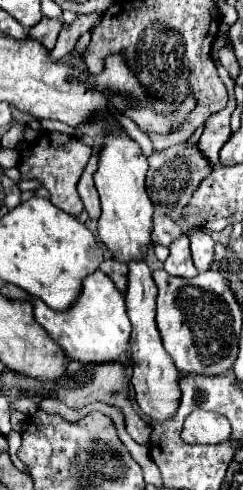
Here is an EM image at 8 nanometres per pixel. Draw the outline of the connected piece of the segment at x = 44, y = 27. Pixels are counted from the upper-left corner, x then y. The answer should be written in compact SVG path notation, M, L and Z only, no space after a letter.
M42 18L34 28L28 30L28 34L32 38L36 38L40 44L44 44L46 48L54 48L56 44L56 38L58 38L58 32L62 28L62 20L50 20L50 18Z

